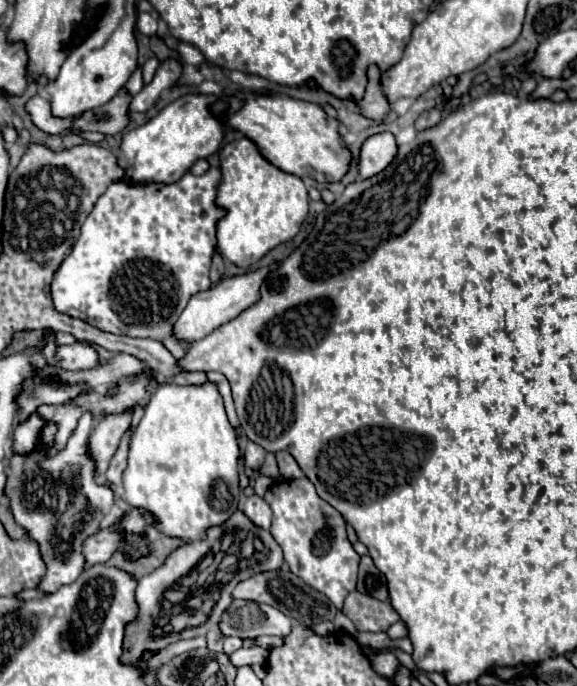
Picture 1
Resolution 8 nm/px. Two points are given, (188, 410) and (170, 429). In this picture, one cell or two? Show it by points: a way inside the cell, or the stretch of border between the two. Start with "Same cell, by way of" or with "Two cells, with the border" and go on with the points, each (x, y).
Same cell, by way of (174, 414)

